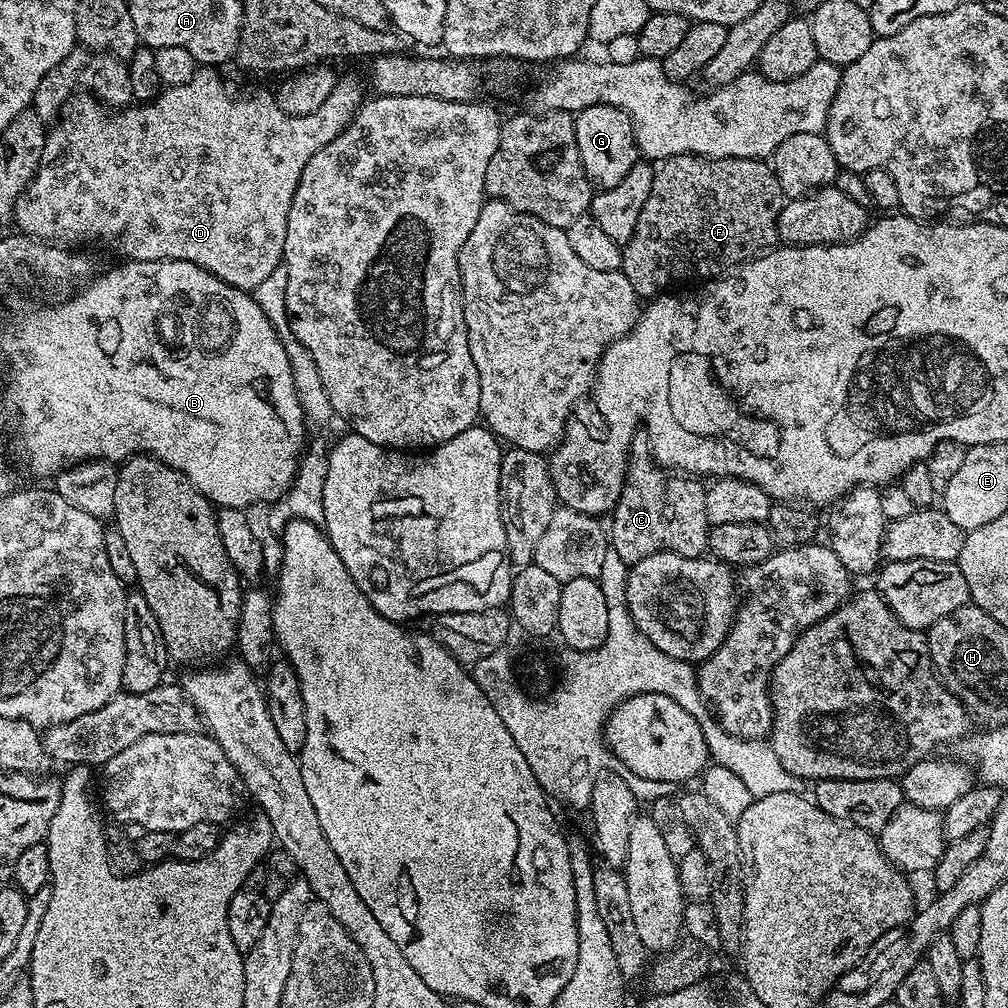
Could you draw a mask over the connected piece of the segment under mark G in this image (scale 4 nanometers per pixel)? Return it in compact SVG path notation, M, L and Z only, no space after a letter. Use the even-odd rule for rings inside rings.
M605 104L590 106L575 113L574 119L578 158L582 158L582 170L586 172L586 178L592 183L593 189L603 190L618 186L620 179L630 171L630 166L634 166L638 159L632 119L622 114L622 110Z

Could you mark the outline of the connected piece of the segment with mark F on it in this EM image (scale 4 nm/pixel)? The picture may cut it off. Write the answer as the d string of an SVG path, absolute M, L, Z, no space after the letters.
M672 156L663 161L656 168L654 174L654 186L650 186L650 195L646 198L646 206L642 206L642 214L638 214L638 226L634 226L634 234L630 234L630 242L623 245L624 257L622 258L622 271L626 278L630 278L630 286L634 286L637 297L655 298L667 293L671 284L679 280L696 280L692 282L703 282L733 269L745 260L751 260L771 249L777 243L776 223L778 214L783 210L786 197L782 194L782 186L778 186L776 171L772 169L767 159L755 160L754 158L710 158L709 156Z

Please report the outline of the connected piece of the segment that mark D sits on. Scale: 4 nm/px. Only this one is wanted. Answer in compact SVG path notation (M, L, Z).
M212 66L197 67L190 82L179 84L173 88L165 87L151 102L140 102L135 106L125 106L119 110L109 110L91 94L74 94L62 107L56 129L49 131L44 137L44 159L36 176L28 183L28 188L12 207L11 219L21 233L33 236L45 242L68 242L64 240L89 240L92 244L113 244L124 260L181 260L192 262L202 270L214 274L222 282L252 292L266 279L273 270L284 262L286 246L286 218L290 214L290 202L294 202L294 190L298 190L298 182L302 178L302 170L306 170L306 162L322 150L344 127L356 117L360 109L362 95L360 84L356 80L341 79L336 89L314 110L314 114L291 116L278 106L275 95L271 91L260 88L249 96L235 96L228 89L228 84L219 76Z

